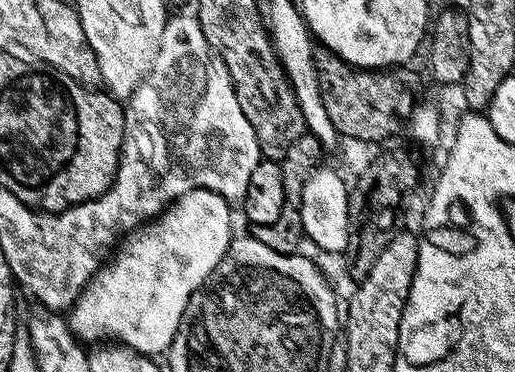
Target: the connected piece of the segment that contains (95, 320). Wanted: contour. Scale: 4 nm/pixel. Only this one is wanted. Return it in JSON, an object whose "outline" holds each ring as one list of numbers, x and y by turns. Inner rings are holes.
{"outline":[[194,190,185,196,175,199,174,203,167,207,162,214,150,219,146,224,130,231,118,243,117,249,110,255,108,261,104,262,99,270,92,278,87,281,87,287,79,294,79,299,75,301,69,313,66,315,67,324,71,327,72,334,80,343,95,342,91,344,99,344,104,340,114,340,116,343,128,346,131,350,137,351,138,354,146,354,148,356,159,356,155,354,166,355,171,348,171,341,177,332,177,328,181,324,181,316,185,312,185,308,189,304,189,300,193,296,193,292,197,292,197,288,201,288,205,284,205,280,217,268,217,264,225,256,225,252,231,247,233,231,231,231,231,210,232,207,222,198,220,194,214,194,208,190]]}

